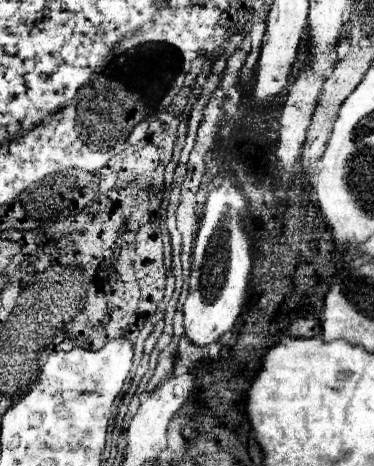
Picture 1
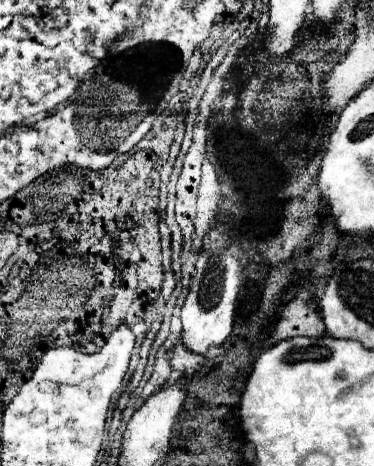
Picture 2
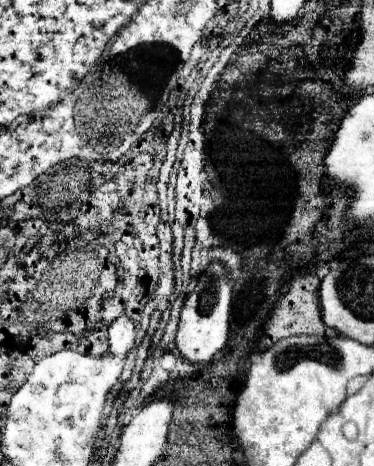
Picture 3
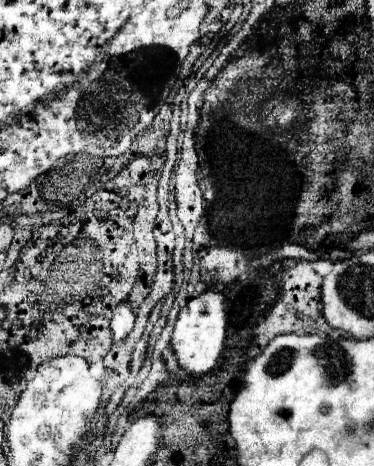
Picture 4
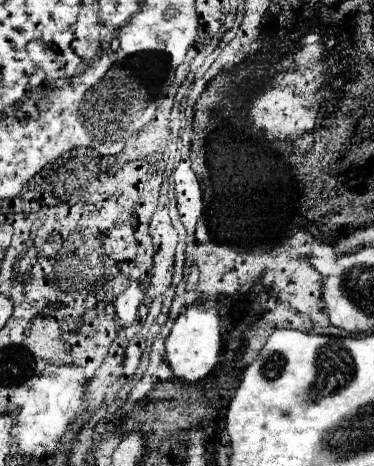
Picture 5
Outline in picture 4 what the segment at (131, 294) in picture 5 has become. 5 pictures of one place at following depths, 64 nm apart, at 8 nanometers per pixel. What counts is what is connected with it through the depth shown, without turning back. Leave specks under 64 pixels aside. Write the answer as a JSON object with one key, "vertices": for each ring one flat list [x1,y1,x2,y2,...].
{"vertices":[[120,302,112,316,114,342,122,342,132,328,134,328,134,310,132,310,130,302]]}

